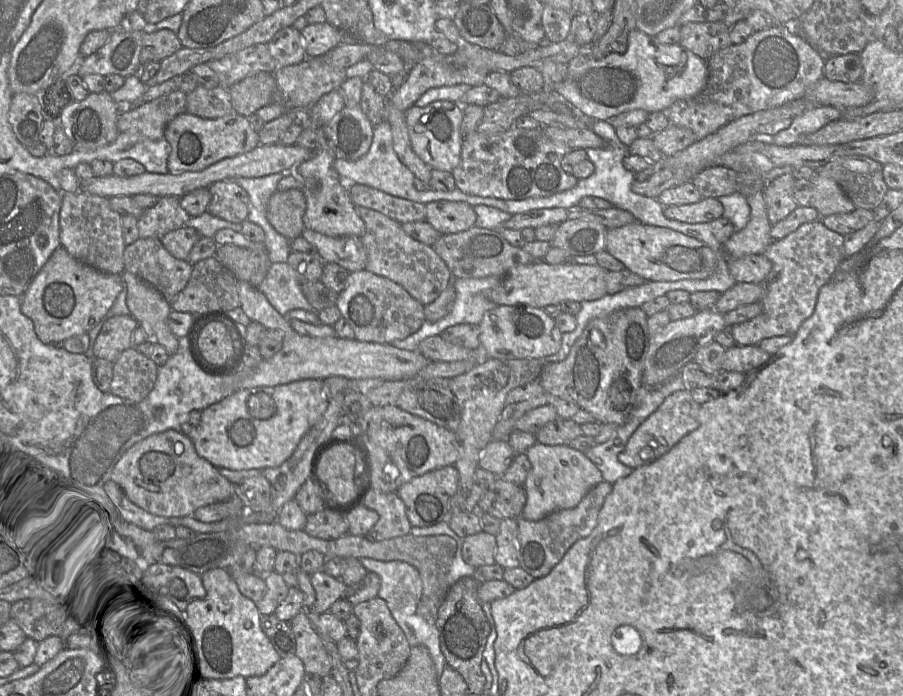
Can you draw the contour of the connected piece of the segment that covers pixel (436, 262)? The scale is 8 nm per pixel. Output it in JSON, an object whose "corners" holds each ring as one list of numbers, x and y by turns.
{"corners":[[355,205,355,211,365,224,365,233,361,237,366,251,365,270,388,278,398,284,423,306,435,301,447,286,452,283,452,274,449,268,431,246,425,245,410,237,404,232,400,223,378,211,357,205]]}

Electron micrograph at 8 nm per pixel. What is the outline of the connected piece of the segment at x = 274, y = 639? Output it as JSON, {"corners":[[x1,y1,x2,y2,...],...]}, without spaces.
{"corners":[[274,614,261,615,260,626,281,658,295,655,296,639,289,622,278,619]]}

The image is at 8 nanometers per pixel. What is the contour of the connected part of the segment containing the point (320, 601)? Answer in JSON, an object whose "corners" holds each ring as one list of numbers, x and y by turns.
{"corners":[[319,570,310,575,311,584,315,590,313,611,321,614,328,612,330,606,338,599,346,597,346,585,339,578]]}

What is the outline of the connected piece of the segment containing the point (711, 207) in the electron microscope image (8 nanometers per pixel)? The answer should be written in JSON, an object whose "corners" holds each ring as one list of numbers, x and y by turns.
{"corners":[[702,198,696,203,664,207,663,214,668,219,690,224,710,223,722,217,723,206,717,198]]}

